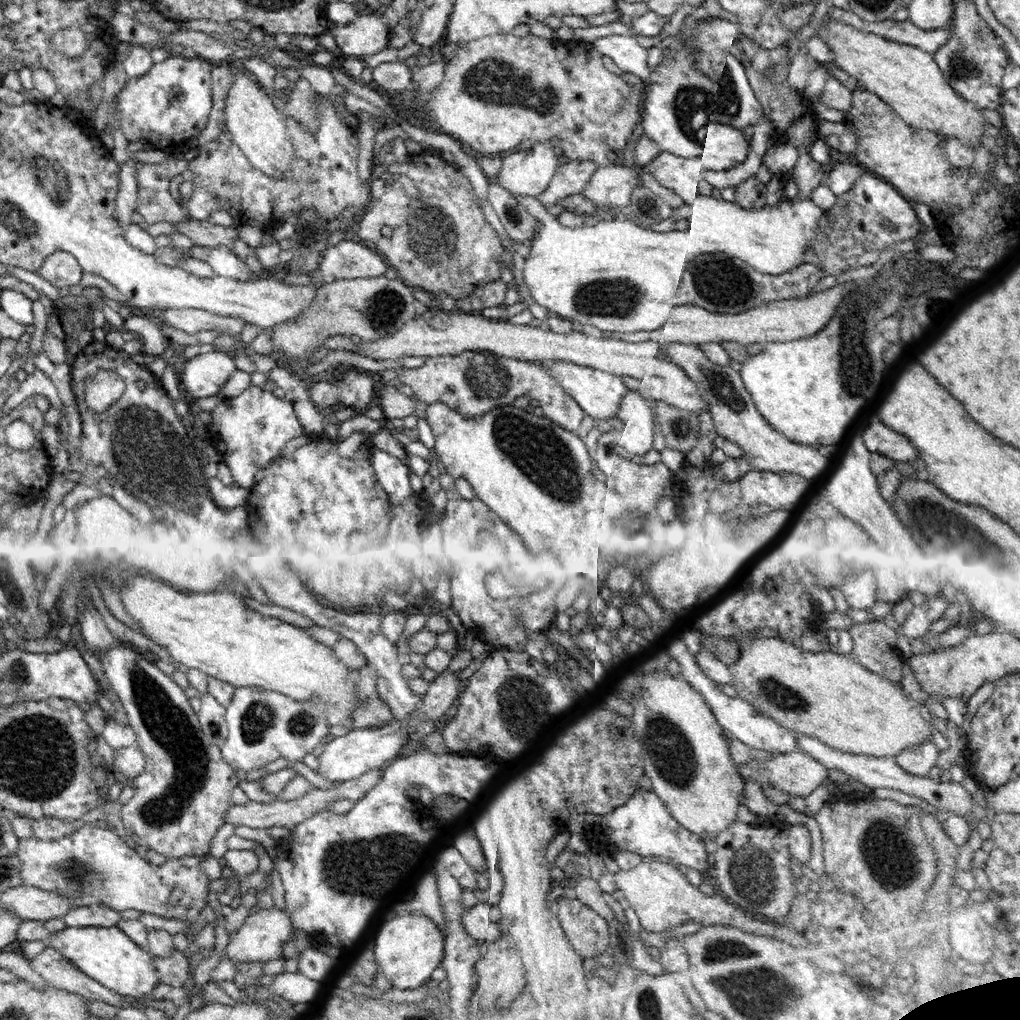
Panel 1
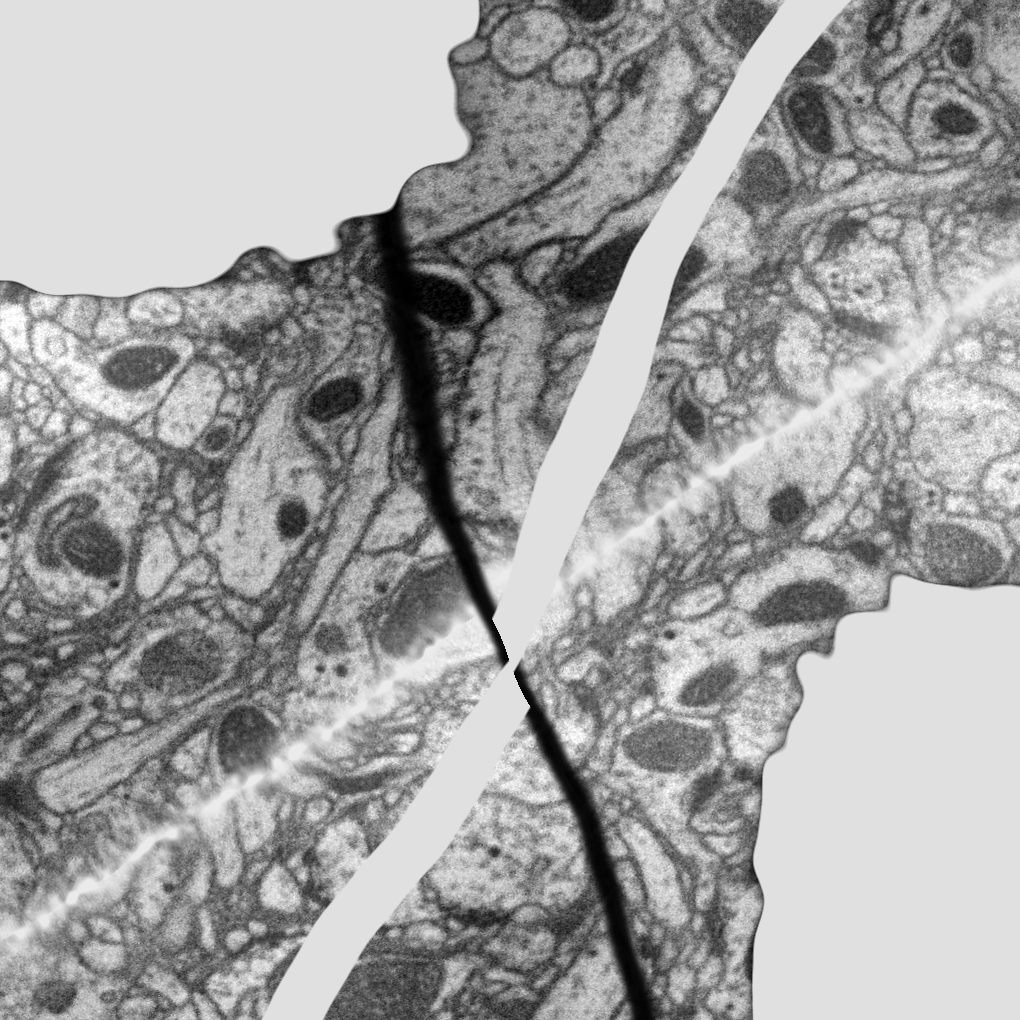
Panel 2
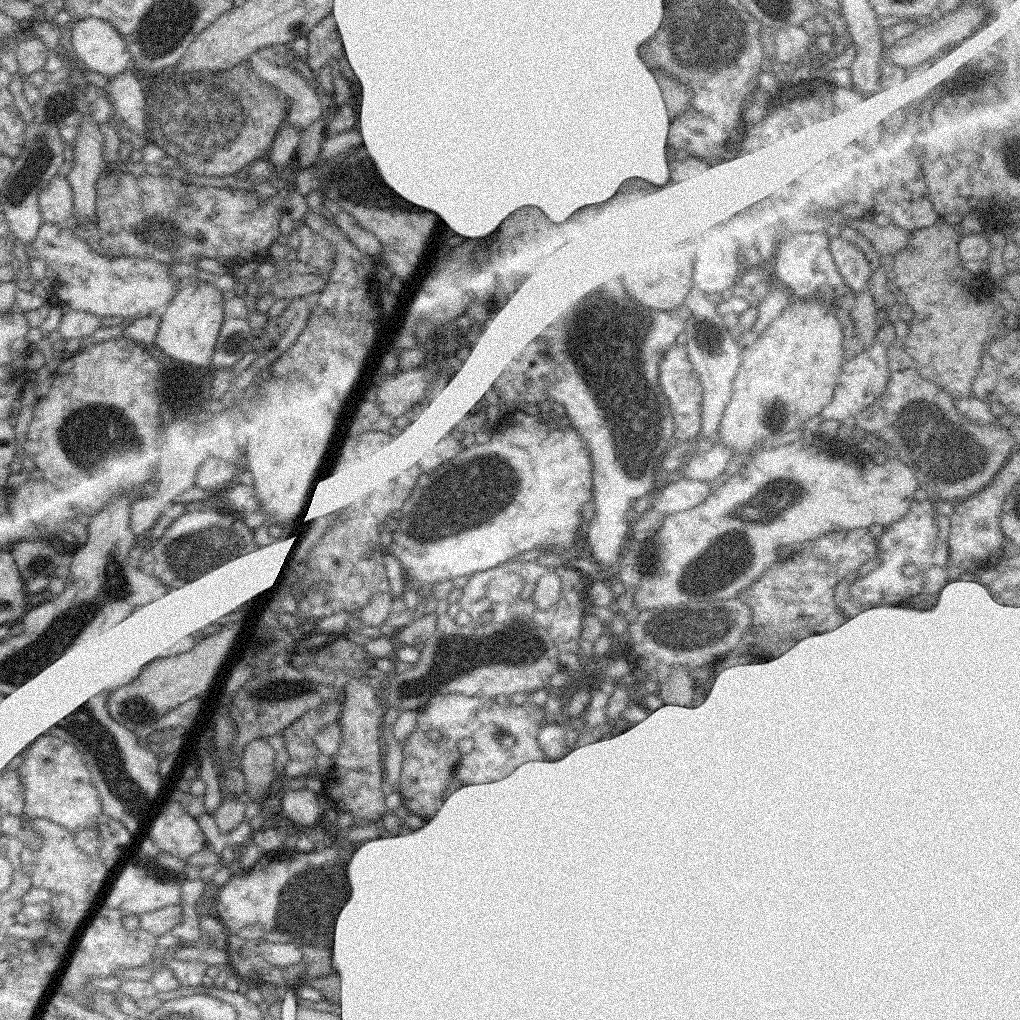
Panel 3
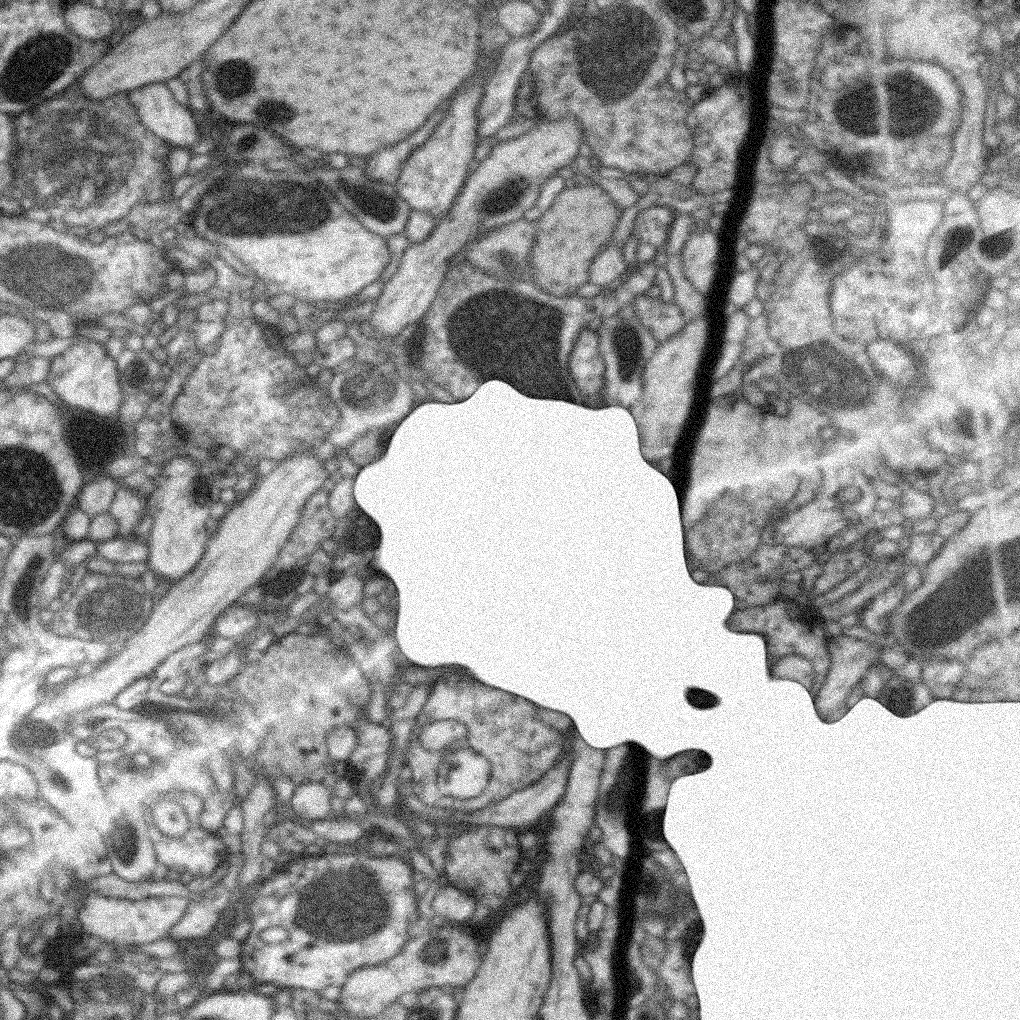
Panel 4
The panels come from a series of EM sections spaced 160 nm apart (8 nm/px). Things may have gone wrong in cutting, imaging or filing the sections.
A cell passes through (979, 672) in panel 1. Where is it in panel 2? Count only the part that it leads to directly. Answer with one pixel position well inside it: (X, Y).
(800, 365)

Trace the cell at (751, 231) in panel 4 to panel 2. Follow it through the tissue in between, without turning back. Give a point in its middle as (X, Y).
(960, 425)

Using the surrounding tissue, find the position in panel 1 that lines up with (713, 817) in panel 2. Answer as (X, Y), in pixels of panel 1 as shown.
(467, 776)

